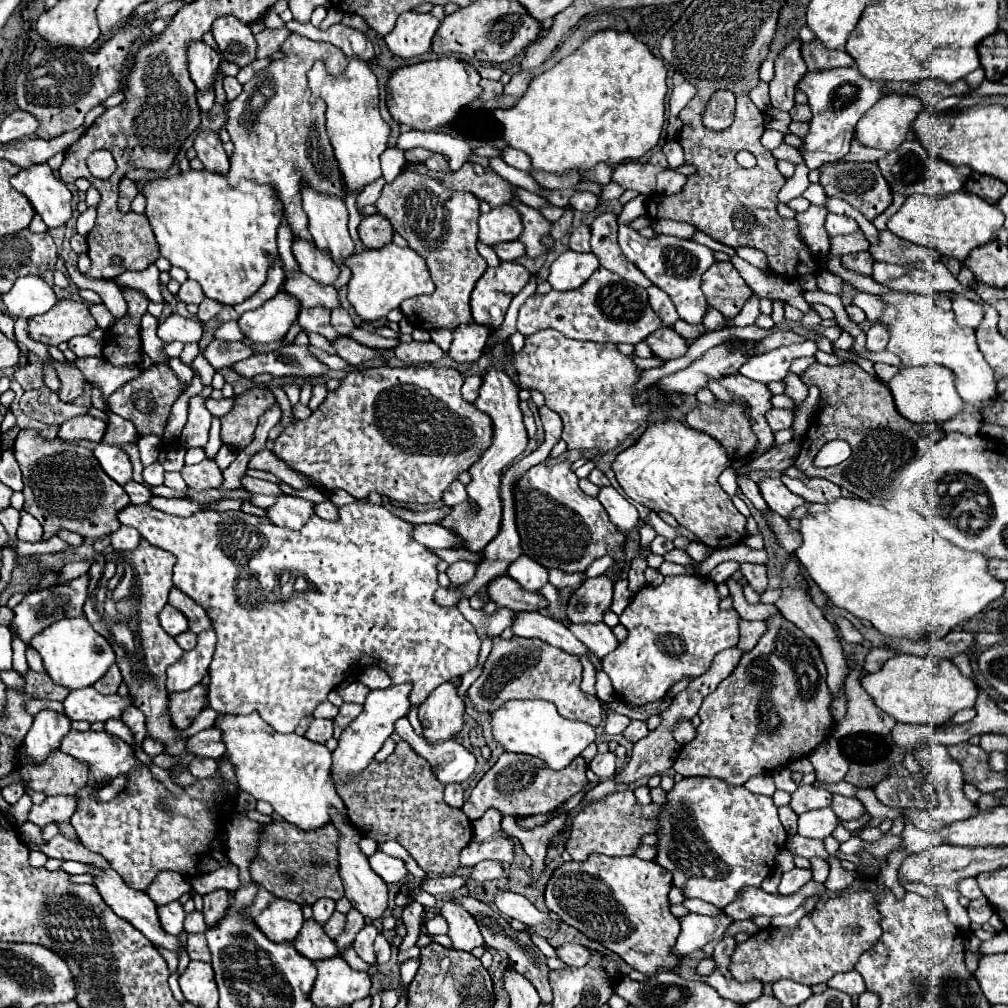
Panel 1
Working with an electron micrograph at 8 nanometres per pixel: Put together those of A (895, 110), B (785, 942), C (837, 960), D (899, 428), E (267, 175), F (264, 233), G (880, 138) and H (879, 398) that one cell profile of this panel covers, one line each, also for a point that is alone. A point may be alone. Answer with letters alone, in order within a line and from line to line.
A G
B C
D H
E
F

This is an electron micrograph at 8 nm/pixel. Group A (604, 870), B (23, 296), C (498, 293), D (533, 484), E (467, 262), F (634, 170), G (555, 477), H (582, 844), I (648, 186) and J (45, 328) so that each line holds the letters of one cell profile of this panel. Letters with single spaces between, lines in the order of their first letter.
A
B
C
D G
E
F I
H
J

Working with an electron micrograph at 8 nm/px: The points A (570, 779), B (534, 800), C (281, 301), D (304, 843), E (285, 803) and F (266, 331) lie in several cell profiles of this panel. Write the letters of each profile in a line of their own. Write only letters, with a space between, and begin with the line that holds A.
A B
C F
D
E

